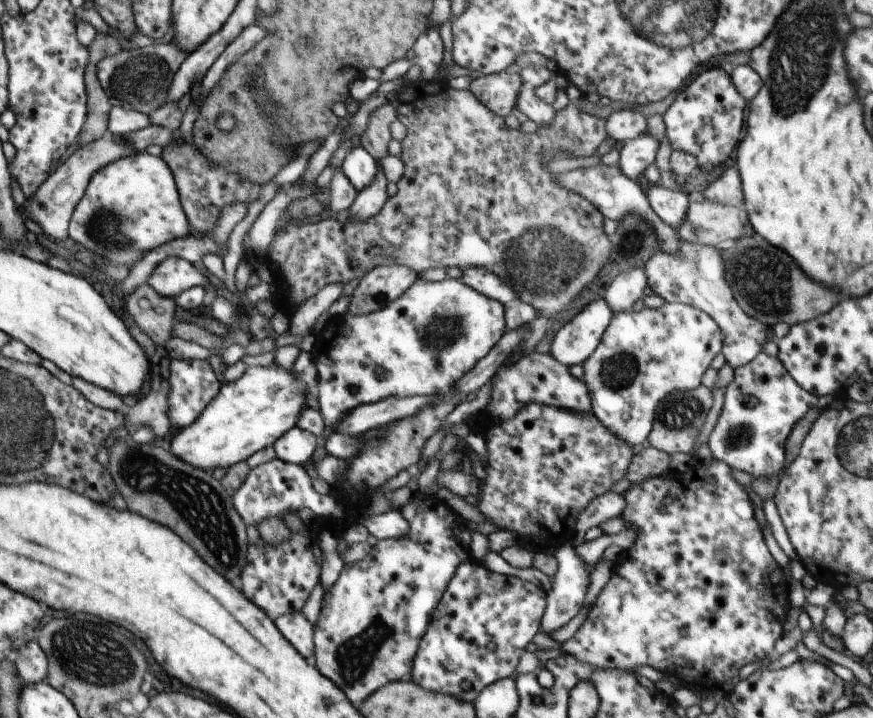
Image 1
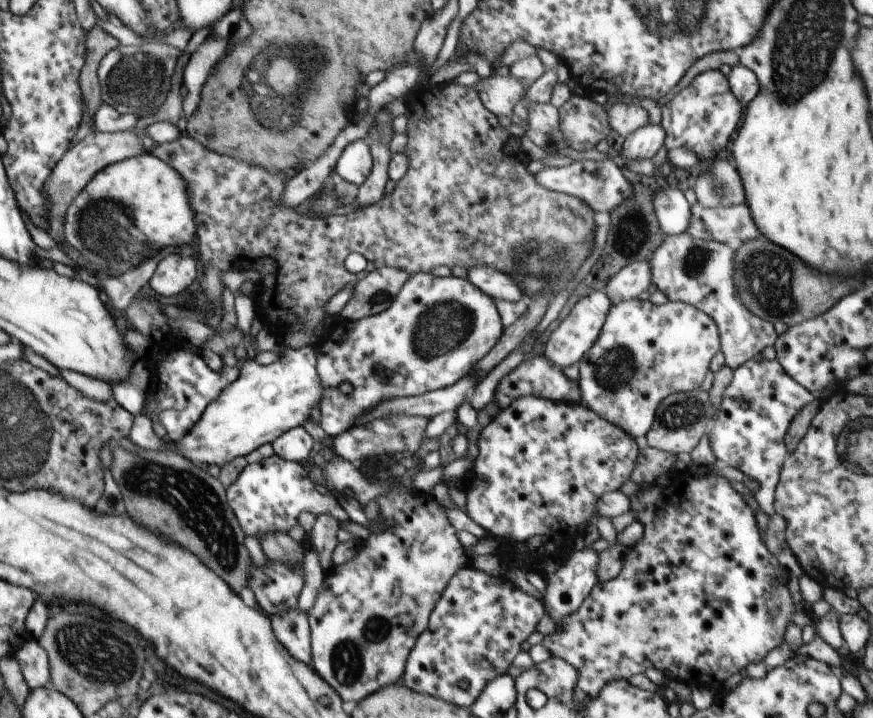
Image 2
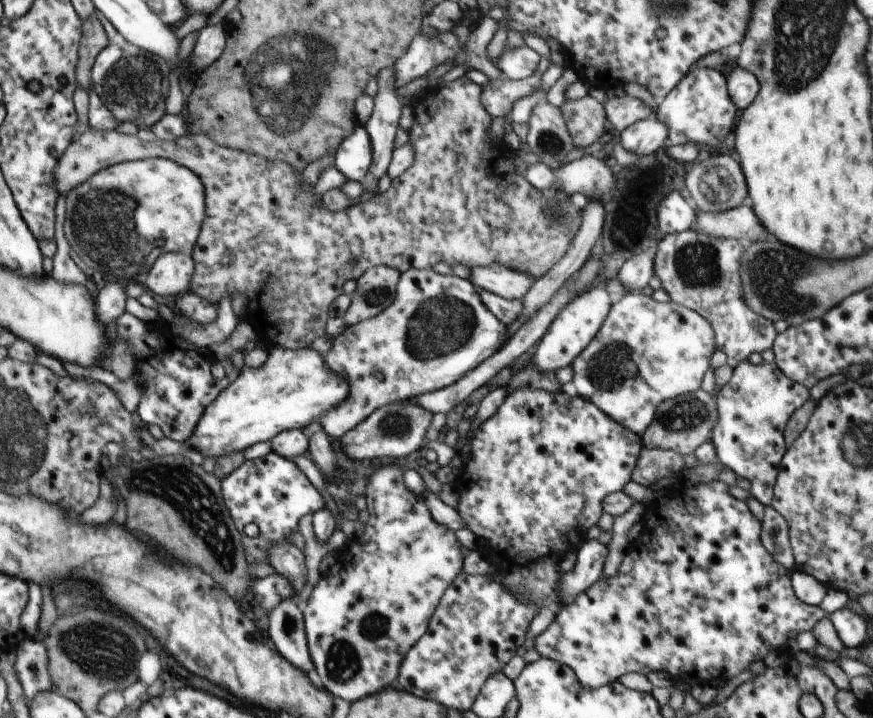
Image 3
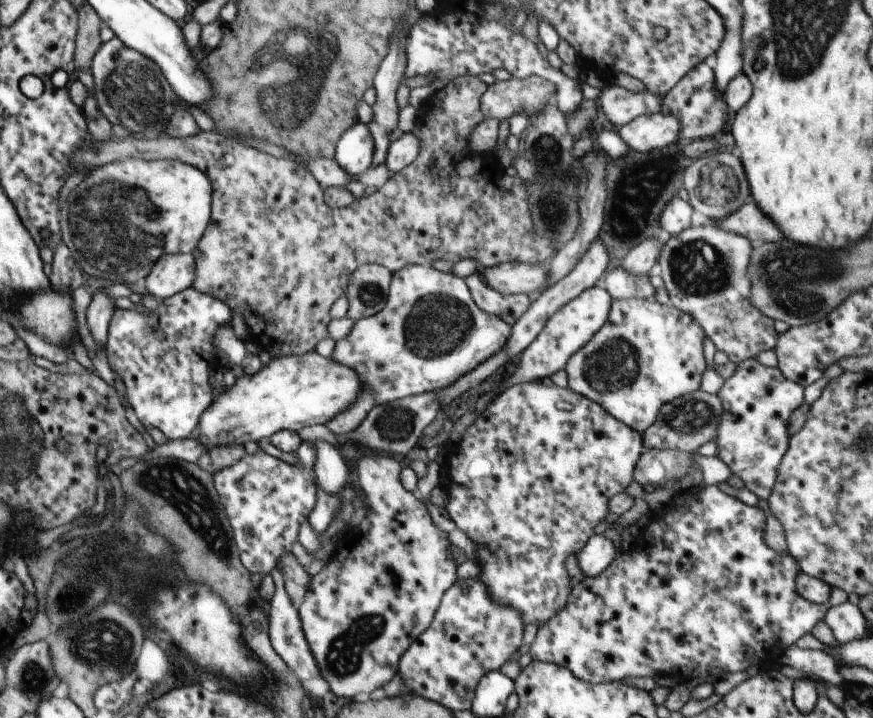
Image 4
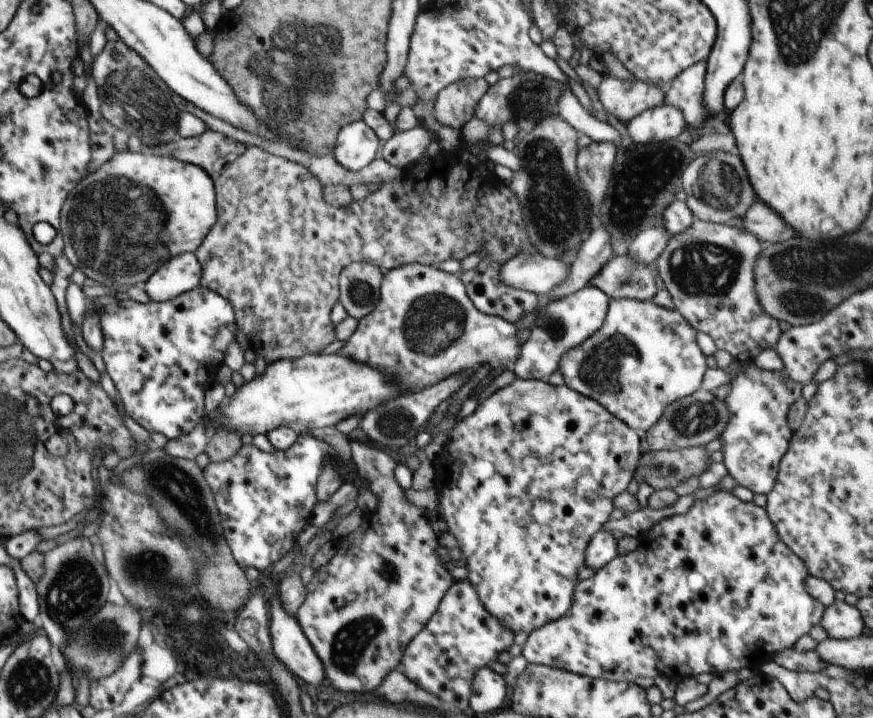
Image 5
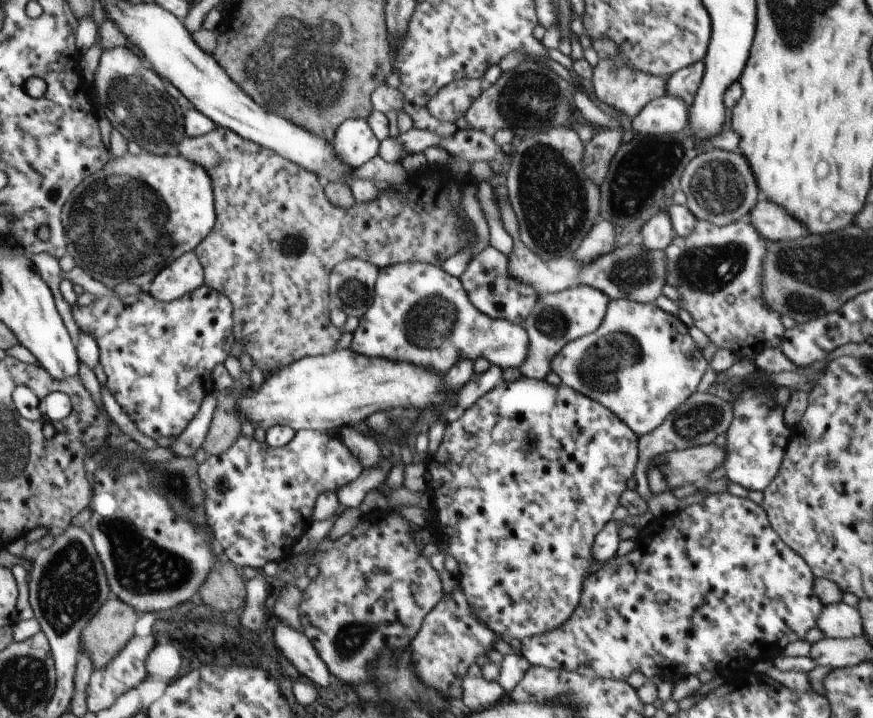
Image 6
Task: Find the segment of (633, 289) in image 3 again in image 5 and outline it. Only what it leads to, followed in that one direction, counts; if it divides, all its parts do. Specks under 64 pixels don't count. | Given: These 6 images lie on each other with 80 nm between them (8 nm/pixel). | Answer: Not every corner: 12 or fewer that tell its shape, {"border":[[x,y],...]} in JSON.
{"border":[[662,225],[644,229],[631,242],[629,257],[648,267],[671,236]]}

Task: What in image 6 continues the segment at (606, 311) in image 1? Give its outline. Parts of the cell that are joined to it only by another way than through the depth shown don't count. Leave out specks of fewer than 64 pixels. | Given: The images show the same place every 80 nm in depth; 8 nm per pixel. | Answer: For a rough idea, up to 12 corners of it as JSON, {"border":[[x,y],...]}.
{"border":[[580,285],[542,298],[526,317],[522,377],[545,380],[552,359],[592,334],[609,298]]}

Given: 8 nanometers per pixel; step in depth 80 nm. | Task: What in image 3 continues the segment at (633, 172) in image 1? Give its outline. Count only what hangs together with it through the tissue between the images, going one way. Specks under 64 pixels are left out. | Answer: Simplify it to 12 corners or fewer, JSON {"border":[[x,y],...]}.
{"border":[[656,116],[620,134],[621,145],[639,157],[656,154],[669,128]]}

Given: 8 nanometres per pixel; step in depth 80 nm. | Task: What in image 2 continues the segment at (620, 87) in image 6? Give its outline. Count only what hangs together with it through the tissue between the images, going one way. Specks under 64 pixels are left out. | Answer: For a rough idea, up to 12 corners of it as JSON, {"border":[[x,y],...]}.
{"border":[[637,101],[613,104],[608,116],[612,134],[624,138],[650,124]]}

